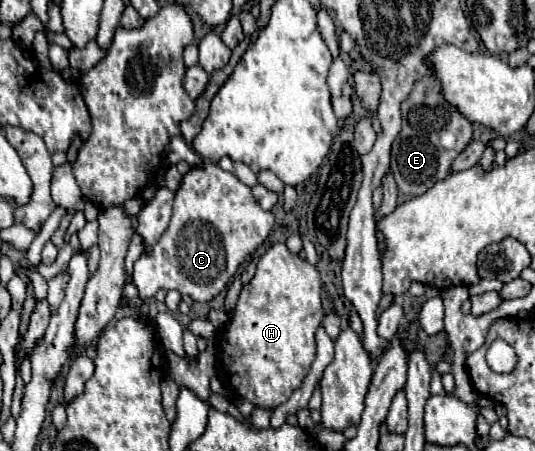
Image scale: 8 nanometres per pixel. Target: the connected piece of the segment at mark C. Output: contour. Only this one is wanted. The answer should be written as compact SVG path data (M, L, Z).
M202 161L182 177L182 183L174 199L172 221L164 231L164 235L160 237L160 241L152 247L150 255L142 255L134 263L132 283L138 289L140 301L154 297L158 289L178 289L182 295L190 295L194 301L200 303L210 301L226 287L226 283L236 273L236 269L268 239L274 225L276 221L272 211L264 211L256 203L248 185L244 185L232 173L222 171L218 165L210 161Z

